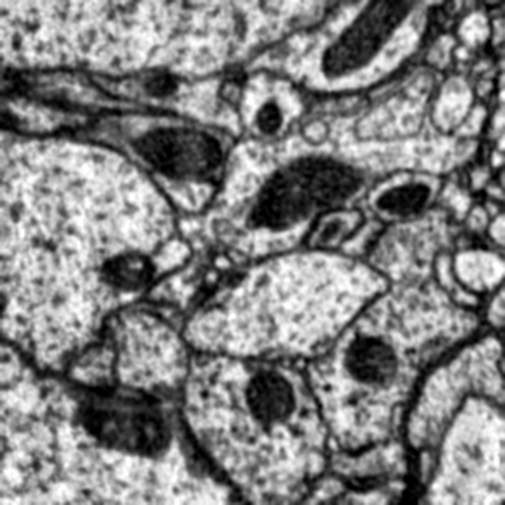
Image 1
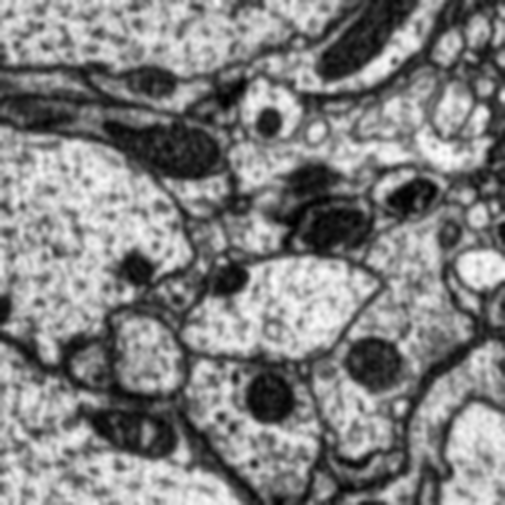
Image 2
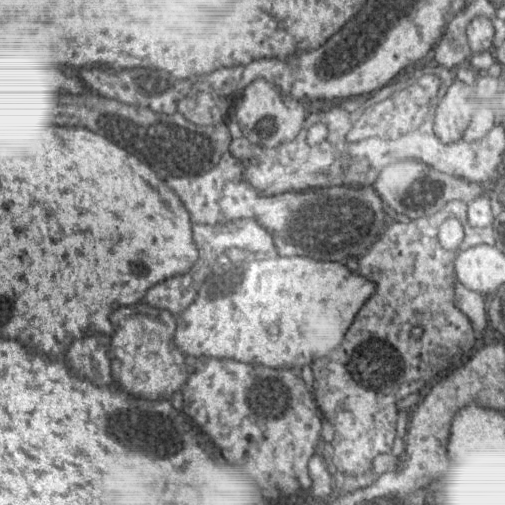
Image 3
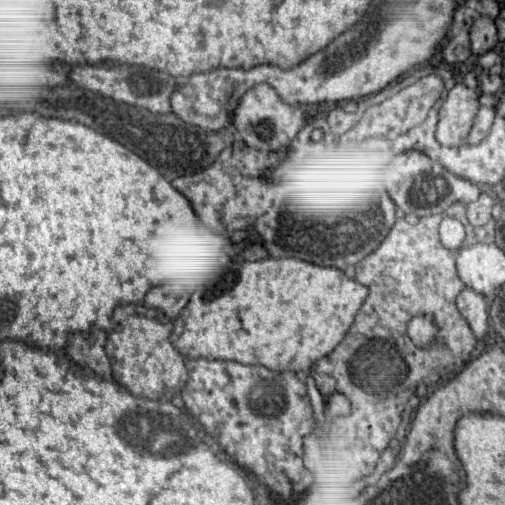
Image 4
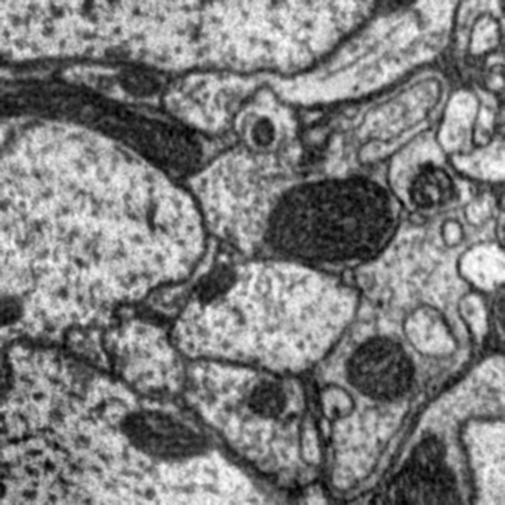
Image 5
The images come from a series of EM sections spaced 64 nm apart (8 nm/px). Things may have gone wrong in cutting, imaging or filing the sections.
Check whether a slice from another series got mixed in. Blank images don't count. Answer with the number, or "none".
none

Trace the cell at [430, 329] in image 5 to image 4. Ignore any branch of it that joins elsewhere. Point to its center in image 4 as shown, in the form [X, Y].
[420, 330]

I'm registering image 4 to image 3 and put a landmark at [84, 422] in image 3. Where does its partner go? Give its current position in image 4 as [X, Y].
[84, 422]

